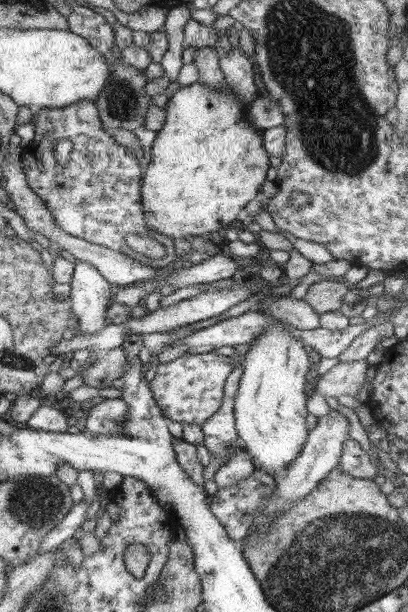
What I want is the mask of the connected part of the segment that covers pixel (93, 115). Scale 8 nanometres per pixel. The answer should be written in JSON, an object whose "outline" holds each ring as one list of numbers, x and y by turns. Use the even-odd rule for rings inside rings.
{"outline":[[80,100,63,108,35,109,31,121,34,122,35,136,21,151,20,159,24,166,23,172,32,192,36,193,36,196,45,202,51,214,54,215,56,225,74,237,85,239,90,243,123,254,128,253,140,262,147,263,150,267,170,268,170,264,177,258,173,241,161,233,152,231,143,218,141,202,142,167,138,164,139,160,103,128,97,105,90,100],[60,138,71,139,73,143,71,158,66,165,60,165,54,157,53,145],[129,233,139,233,155,239,166,248,166,255,160,260,152,260,146,256,138,255,124,241,125,235]]}

